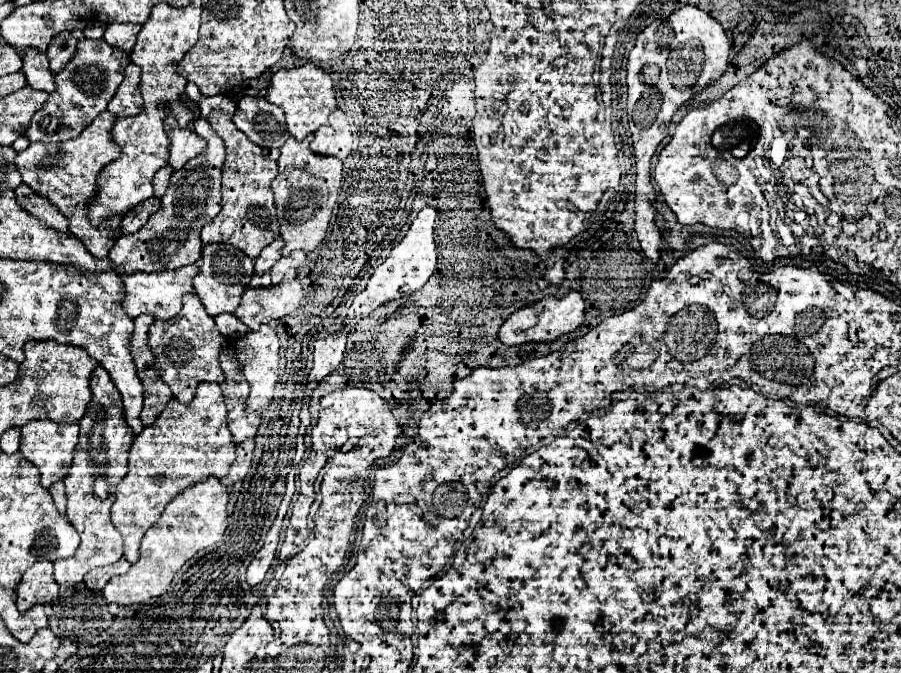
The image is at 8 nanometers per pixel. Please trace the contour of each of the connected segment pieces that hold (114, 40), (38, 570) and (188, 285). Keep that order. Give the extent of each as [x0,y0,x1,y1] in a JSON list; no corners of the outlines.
[[104,24,142,52],[16,562,58,612],[122,264,200,320]]

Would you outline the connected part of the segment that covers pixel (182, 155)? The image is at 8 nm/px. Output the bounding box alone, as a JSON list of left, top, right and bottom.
[164,116,206,170]

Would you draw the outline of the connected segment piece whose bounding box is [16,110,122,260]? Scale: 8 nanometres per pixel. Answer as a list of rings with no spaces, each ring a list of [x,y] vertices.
[[[102,112],[96,116],[96,120],[76,138],[56,144],[44,144],[44,142],[32,142],[24,152],[16,156],[16,168],[22,174],[22,182],[34,188],[36,192],[42,192],[66,218],[68,218],[68,230],[80,238],[86,246],[86,250],[94,258],[106,258],[108,250],[114,246],[116,238],[122,232],[120,220],[122,216],[112,216],[104,220],[100,226],[92,226],[88,220],[88,200],[92,200],[98,192],[96,180],[104,166],[118,160],[122,148],[112,138],[116,116],[112,112]]]

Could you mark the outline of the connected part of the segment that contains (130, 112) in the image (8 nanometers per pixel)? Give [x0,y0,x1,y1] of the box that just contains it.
[116,64,144,116]

